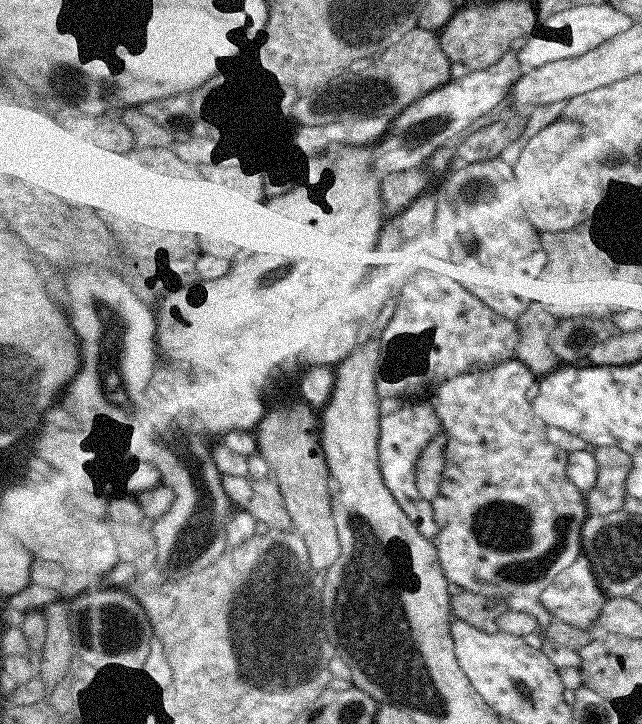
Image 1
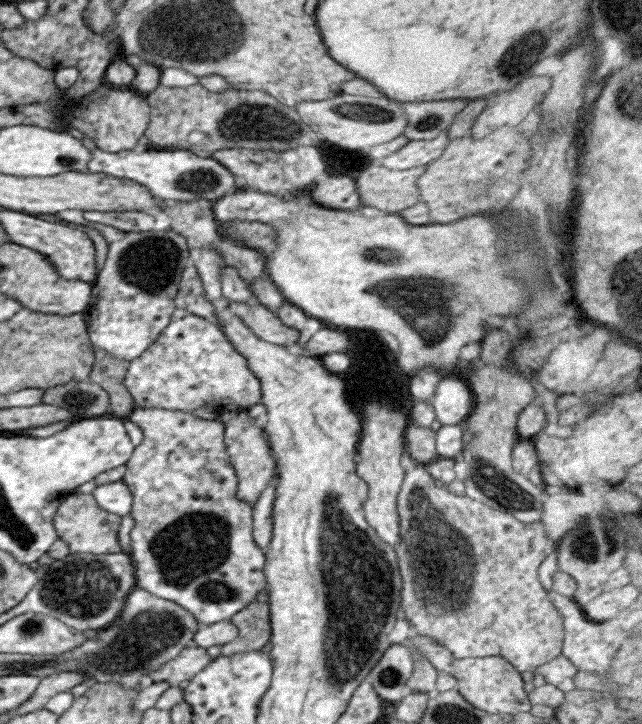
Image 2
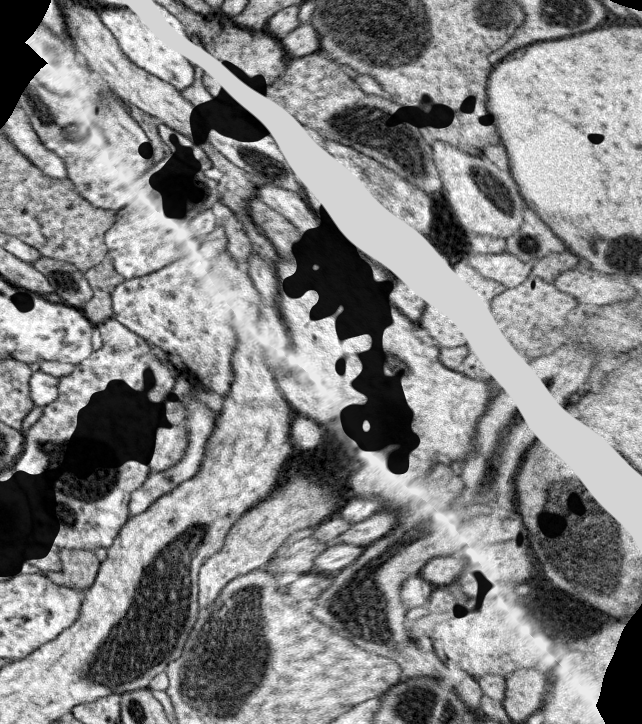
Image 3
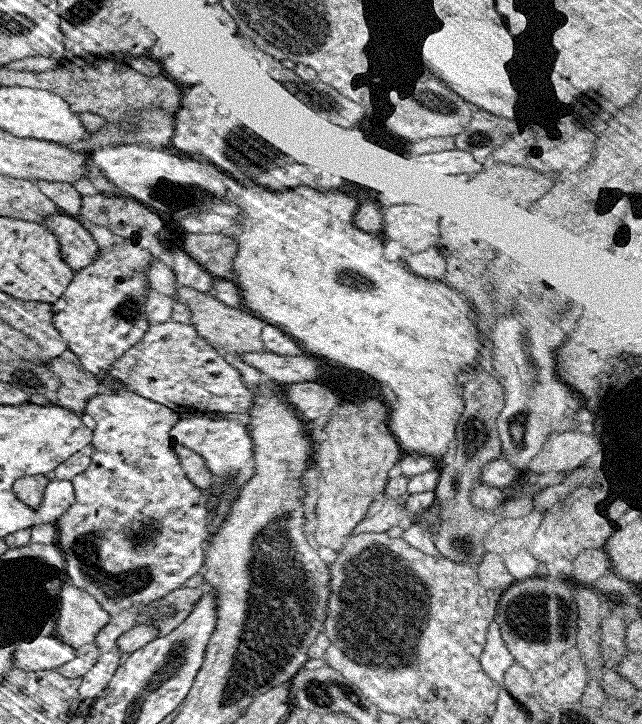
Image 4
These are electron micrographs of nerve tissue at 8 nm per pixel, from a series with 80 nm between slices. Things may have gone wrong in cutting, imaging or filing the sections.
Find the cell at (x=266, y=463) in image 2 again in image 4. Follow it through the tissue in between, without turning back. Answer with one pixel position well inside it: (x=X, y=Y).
(x=192, y=463)

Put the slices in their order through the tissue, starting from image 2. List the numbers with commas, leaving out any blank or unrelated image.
2, 3, 1, 4

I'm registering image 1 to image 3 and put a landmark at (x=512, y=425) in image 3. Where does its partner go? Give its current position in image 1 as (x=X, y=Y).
(x=106, y=320)

